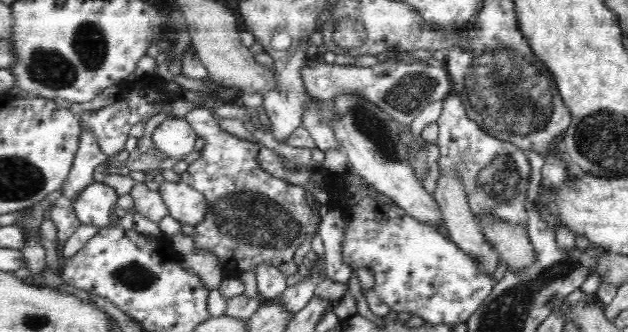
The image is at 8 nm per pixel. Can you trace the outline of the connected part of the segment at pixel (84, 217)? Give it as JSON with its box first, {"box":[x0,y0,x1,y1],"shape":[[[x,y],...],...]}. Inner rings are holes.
{"box":[72,183,118,227],"shape":[[[88,183],[78,195],[72,199],[74,213],[80,223],[96,227],[118,226],[118,197],[114,187],[104,183]]]}

